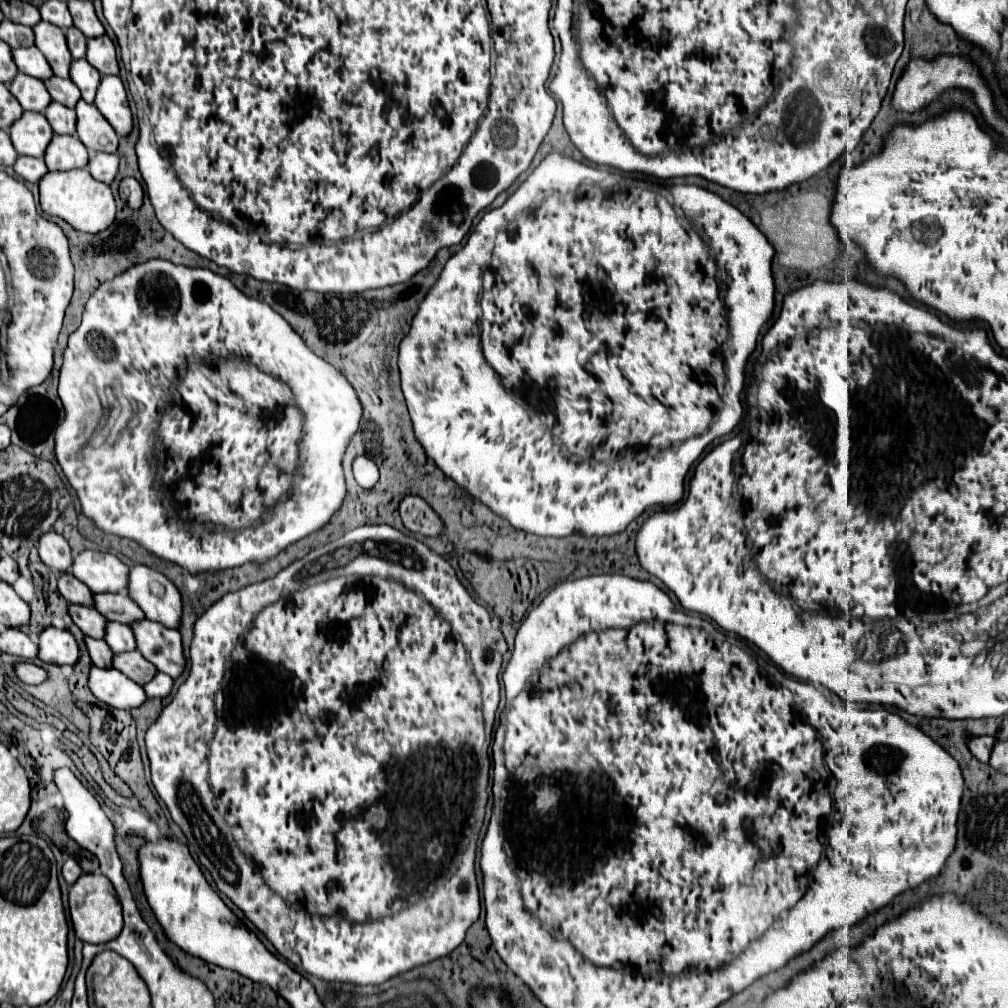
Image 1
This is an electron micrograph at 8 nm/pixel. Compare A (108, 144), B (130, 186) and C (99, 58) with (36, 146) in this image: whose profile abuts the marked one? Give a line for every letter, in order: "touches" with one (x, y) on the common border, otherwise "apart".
A: apart
B: apart
C: apart

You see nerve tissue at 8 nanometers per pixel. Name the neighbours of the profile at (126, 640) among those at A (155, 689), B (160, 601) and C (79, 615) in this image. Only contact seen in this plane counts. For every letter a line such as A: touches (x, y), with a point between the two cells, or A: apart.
A: apart
B: apart
C: touches (106, 630)

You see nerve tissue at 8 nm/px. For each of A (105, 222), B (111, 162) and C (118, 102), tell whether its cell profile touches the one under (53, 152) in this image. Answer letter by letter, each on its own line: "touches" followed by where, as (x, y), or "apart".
A: touches (67, 170)
B: touches (88, 159)
C: apart

